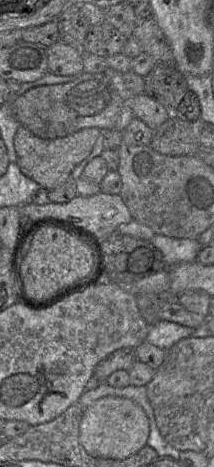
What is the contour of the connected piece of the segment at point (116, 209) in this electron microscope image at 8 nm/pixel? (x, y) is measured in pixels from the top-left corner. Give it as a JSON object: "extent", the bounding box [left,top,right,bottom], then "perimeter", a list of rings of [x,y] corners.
{"extent":[19,192,132,238],"perimeter":[[[99,192],[90,196],[77,195],[66,203],[49,202],[47,204],[37,205],[30,202],[19,208],[20,217],[21,215],[27,215],[32,219],[28,222],[29,224],[38,223],[43,220],[64,220],[88,229],[101,238],[111,235],[117,231],[120,225],[126,224],[132,220],[132,216],[121,196],[104,192]]]}

